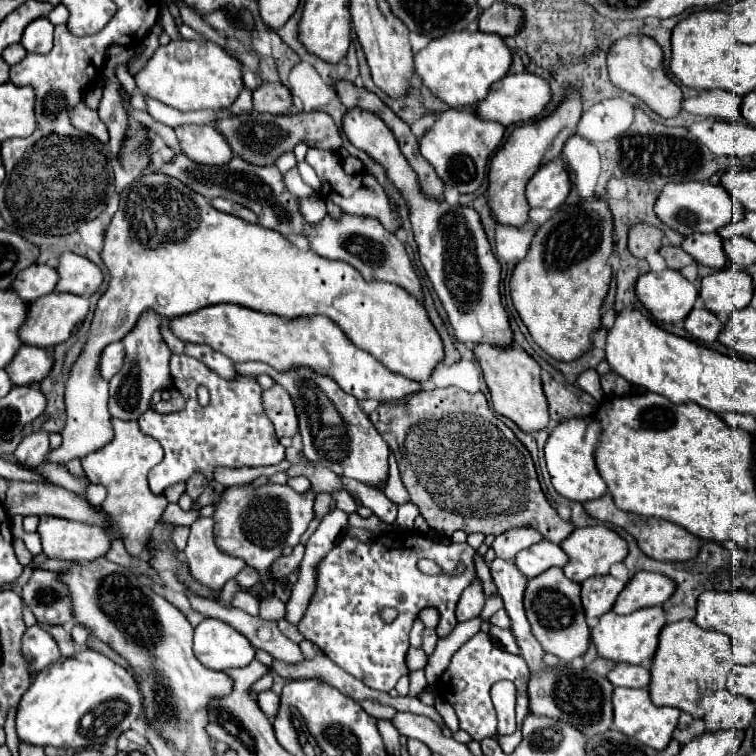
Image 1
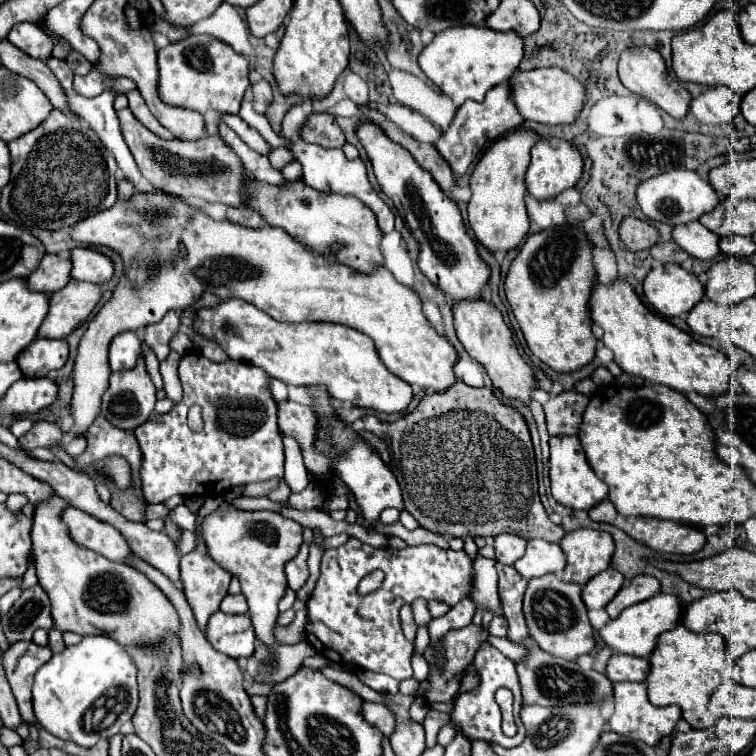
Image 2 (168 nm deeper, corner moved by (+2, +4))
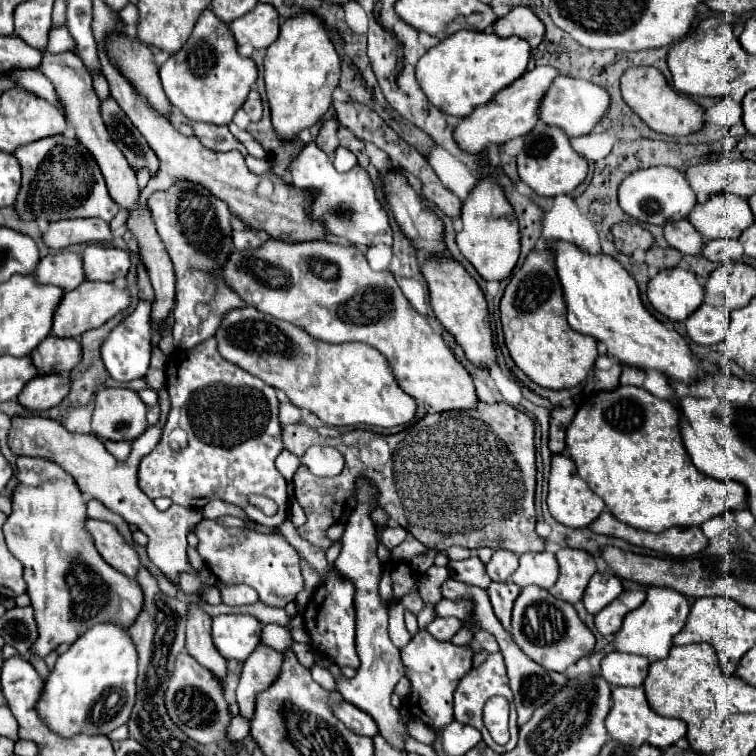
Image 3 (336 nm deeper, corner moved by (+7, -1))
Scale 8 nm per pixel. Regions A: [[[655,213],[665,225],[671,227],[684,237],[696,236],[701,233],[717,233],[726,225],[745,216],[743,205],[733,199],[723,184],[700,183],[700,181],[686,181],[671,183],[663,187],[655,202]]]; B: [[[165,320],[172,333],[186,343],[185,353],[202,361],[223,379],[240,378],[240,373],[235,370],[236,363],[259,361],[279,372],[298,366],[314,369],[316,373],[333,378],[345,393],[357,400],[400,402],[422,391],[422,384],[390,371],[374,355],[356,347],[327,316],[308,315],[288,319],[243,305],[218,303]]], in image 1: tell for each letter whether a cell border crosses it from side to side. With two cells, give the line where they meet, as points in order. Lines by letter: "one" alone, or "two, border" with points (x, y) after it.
A: one
B: two, border (186, 343), (206, 343), (228, 356), (234, 364)

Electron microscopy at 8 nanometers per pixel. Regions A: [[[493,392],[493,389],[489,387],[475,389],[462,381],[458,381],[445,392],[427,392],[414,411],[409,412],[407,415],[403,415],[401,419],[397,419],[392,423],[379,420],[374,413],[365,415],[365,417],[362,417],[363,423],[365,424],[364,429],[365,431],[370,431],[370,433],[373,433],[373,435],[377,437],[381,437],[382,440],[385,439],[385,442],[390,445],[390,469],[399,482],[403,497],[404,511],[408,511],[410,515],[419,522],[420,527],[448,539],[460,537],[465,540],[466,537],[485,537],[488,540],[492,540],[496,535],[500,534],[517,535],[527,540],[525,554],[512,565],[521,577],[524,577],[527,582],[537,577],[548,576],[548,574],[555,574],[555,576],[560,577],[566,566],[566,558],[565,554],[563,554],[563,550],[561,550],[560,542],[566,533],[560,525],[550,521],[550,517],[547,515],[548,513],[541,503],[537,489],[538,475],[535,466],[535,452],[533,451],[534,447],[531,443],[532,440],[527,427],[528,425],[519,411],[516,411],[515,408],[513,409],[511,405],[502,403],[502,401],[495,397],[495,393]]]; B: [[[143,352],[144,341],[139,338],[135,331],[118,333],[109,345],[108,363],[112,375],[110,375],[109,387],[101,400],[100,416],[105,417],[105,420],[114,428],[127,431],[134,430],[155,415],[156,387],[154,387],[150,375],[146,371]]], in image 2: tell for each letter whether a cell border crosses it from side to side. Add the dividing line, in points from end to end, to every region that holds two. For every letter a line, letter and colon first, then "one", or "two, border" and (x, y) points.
A: two, border (527, 541), (533, 538), (541, 538), (559, 544)
B: two, border (142, 356), (134, 367), (112, 372)

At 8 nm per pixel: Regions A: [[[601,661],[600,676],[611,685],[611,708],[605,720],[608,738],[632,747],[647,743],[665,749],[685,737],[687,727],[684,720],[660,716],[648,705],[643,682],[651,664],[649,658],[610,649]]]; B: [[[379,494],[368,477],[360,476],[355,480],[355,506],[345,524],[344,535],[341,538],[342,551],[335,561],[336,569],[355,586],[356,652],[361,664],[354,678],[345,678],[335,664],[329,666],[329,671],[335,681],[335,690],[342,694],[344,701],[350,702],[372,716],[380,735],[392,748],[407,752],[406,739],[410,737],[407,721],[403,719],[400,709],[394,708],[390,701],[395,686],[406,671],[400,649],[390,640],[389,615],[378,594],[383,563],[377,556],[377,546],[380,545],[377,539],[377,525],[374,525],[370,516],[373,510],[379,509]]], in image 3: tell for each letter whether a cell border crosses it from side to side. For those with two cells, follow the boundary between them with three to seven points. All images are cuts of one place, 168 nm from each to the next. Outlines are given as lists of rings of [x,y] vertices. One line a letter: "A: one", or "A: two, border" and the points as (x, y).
A: two, border (611, 687), (616, 685), (642, 687)
B: one

